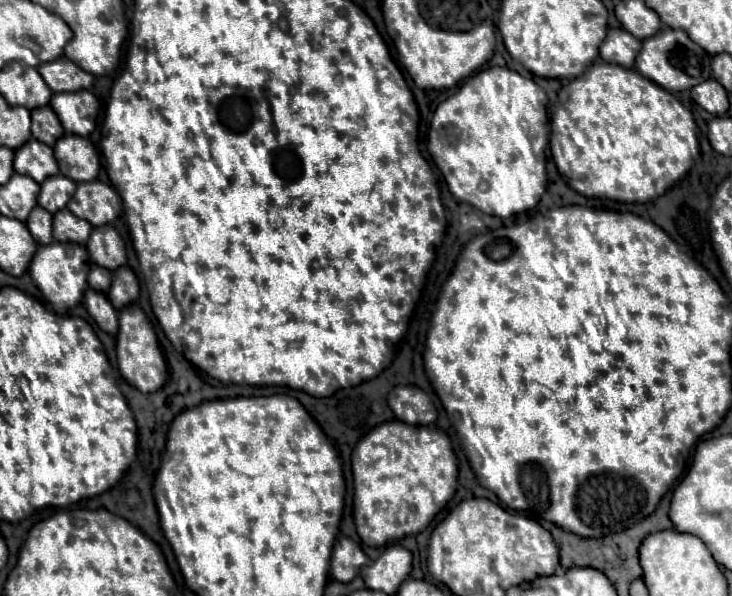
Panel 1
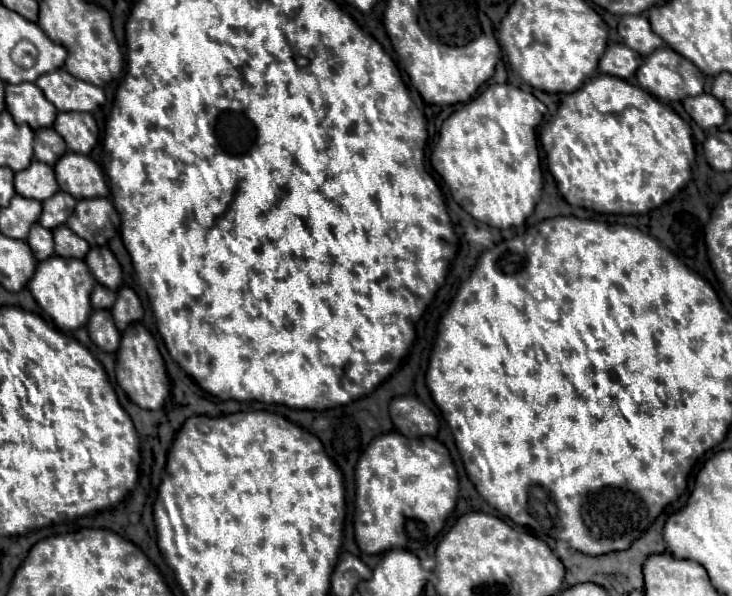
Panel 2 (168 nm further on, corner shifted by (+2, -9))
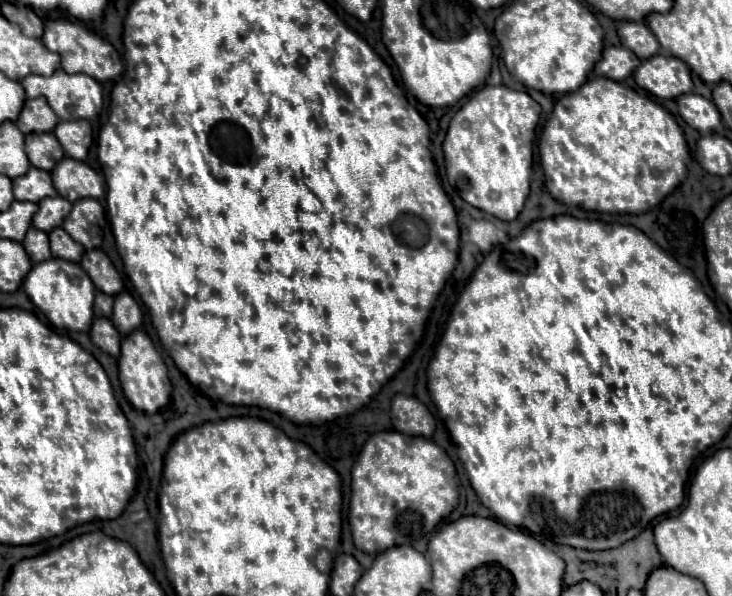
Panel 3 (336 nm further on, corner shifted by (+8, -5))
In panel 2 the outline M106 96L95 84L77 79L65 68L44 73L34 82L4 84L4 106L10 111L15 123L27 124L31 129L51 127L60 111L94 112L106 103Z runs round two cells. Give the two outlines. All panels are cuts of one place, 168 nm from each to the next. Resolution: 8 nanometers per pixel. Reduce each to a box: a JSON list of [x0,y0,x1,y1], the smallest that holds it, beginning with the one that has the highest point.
[[34,68,106,112],[4,82,58,130]]

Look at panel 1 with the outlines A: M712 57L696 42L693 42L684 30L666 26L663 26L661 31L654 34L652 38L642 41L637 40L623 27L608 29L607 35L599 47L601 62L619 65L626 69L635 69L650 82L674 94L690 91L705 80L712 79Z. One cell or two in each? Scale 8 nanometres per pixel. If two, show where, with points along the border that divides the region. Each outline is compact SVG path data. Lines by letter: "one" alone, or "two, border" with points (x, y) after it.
A: two, border (642, 41), (633, 62), (634, 68)

